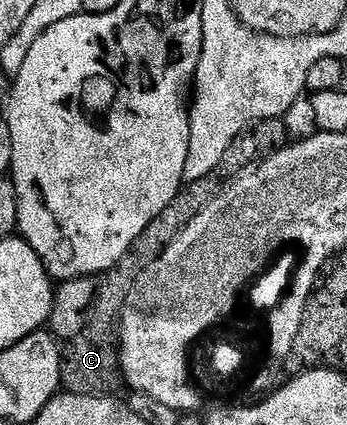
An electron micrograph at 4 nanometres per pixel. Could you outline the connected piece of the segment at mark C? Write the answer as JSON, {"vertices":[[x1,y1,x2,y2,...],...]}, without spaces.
{"vertices":[[284,118,262,120,252,128,252,136,244,138,239,135,233,140,220,161,218,176,213,174,202,180,187,183,177,192,174,200,170,200,170,204,166,204,166,208,162,208,162,212,158,212,158,216,149,224,146,232,142,232,142,236,138,236,138,240,134,240,134,244,126,252,126,256,122,256,122,260,118,260,116,268,103,275,100,295,96,297,96,306,89,314,87,324,84,325,78,336,67,339,62,350,60,381,67,393,108,396,122,386,120,318,124,315,124,305,130,292,134,292,134,284,138,284,142,272,146,272,146,268,150,268,150,264,154,264,154,260,158,260,158,256,162,256,162,252,166,252,166,248,170,248,172,241,185,230,190,224,190,220,194,220,194,216,198,216,198,212,202,212,213,202,222,189,222,183,231,183,263,162,262,152,264,150,266,150,266,158,268,158,289,145,290,137,288,138,288,130,284,124,286,124]]}

